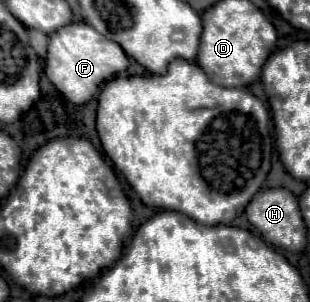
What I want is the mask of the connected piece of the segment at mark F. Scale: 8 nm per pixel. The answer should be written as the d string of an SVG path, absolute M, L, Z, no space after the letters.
M73 22L57 30L49 40L49 54L45 62L45 74L51 84L73 104L87 104L101 88L105 80L123 72L129 66L125 52L117 42L97 34L89 24Z

